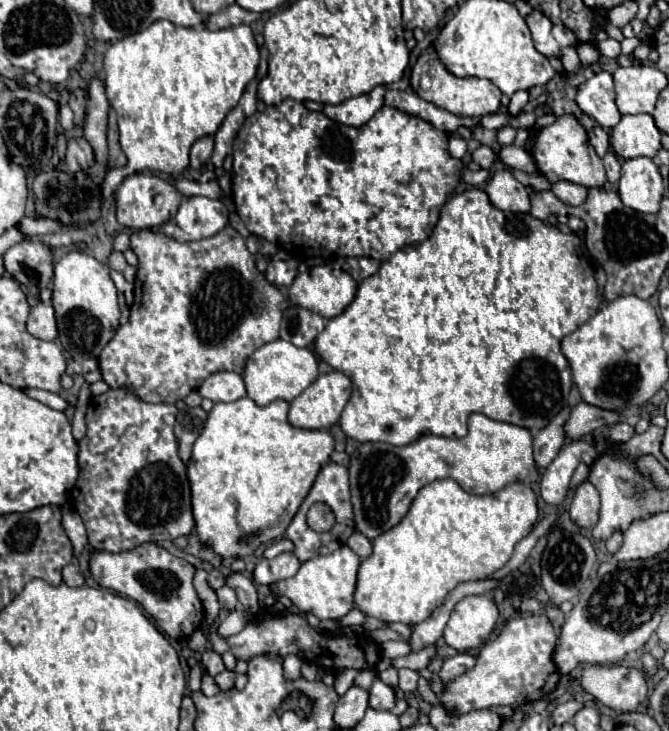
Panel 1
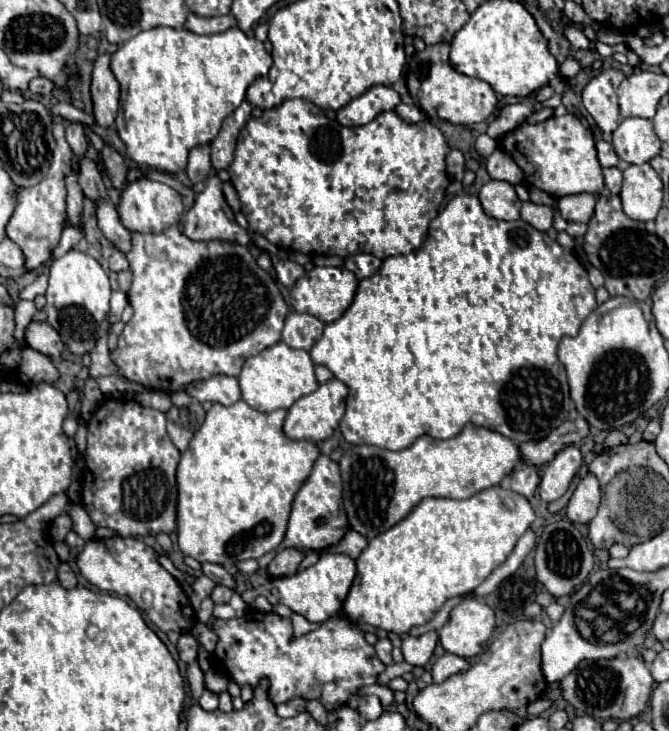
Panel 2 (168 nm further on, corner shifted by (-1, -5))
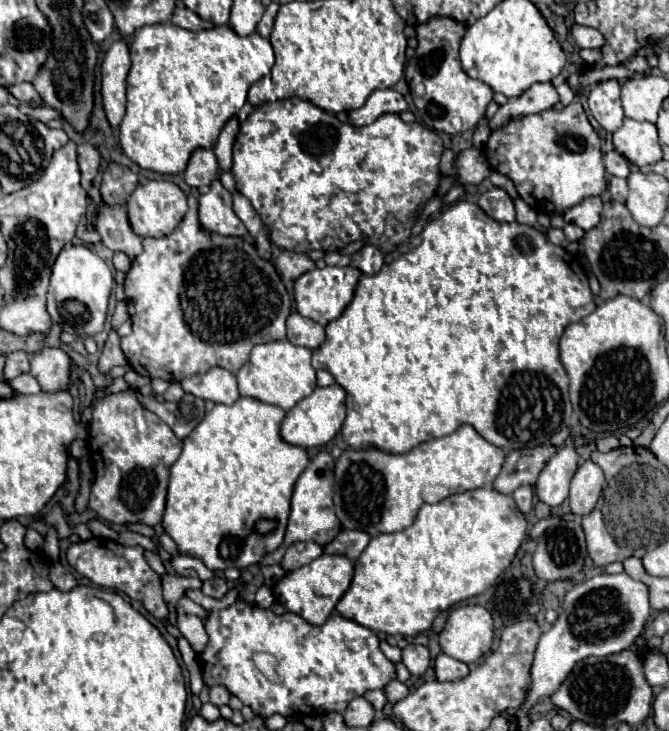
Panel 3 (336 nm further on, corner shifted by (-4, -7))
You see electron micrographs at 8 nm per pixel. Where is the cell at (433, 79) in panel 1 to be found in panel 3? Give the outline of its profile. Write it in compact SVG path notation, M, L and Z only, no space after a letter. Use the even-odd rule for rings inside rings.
M432 18L430 22L416 26L418 48L414 58L408 60L404 76L422 122L436 132L460 134L468 128L478 126L478 122L484 118L488 104L492 102L492 88L482 80L470 78L460 68L458 46L462 36L464 26L452 18Z

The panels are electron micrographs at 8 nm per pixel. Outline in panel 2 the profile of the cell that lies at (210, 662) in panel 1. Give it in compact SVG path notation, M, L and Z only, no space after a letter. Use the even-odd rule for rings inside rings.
M209 670L205 672L205 688L215 694L221 694L227 690L227 678L215 670Z

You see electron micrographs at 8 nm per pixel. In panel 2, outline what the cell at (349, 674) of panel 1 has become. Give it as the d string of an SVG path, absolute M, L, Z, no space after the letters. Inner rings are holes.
M375 684L375 686L363 686L359 690L359 696L365 696L365 694L375 694L381 700L383 708L389 708L391 702L393 702L393 692L387 686L379 686L379 684Z

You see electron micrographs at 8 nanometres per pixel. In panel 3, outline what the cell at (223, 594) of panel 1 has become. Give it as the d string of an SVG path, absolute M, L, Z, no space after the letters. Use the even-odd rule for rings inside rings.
M214 576L212 580L204 582L202 592L206 596L212 596L212 598L224 598L224 594L228 592L228 584L226 584L226 580L222 576Z

